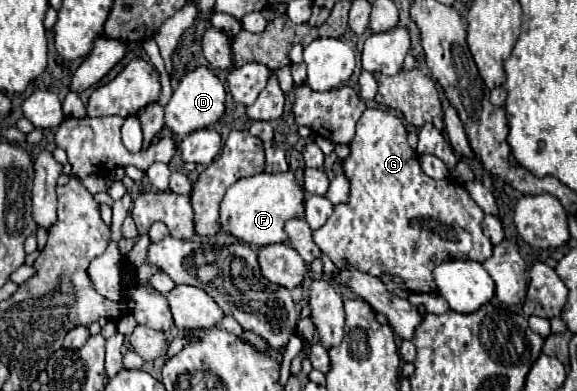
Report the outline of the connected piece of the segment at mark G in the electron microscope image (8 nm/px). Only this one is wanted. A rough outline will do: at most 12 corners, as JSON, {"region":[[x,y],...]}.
{"region":[[368,108],[350,198],[312,230],[338,266],[436,292],[492,242],[464,186],[434,180],[402,120]]}

